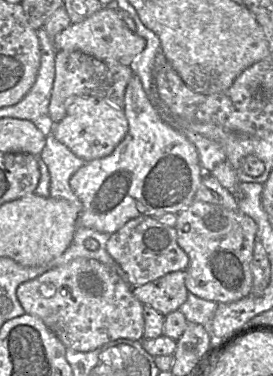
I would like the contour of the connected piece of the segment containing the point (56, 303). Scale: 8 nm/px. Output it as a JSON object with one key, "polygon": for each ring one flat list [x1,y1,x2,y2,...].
{"polygon":[[79,257,53,267,19,285,16,293,25,313,39,317,66,348,85,352,121,338,137,341,144,339,144,305,134,296,129,283,95,259]]}

